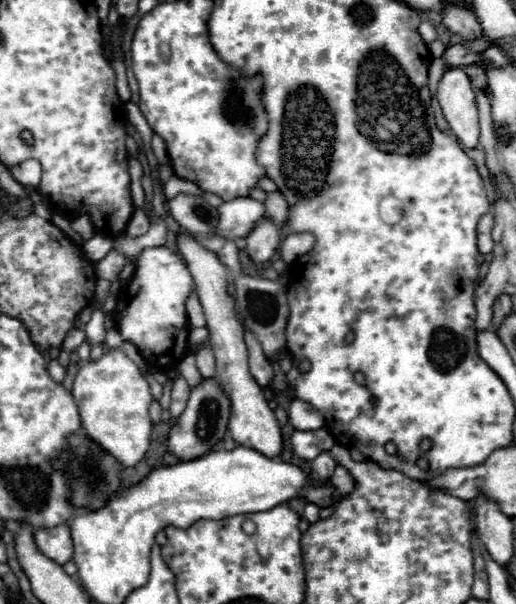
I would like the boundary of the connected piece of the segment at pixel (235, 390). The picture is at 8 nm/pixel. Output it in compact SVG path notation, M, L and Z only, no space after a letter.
M189 234L177 236L177 250L191 272L193 288L197 292L201 306L203 306L203 314L205 314L207 330L209 330L209 344L211 344L211 350L215 354L215 362L217 362L217 384L223 388L225 394L229 394L229 400L231 400L229 434L241 446L249 446L253 450L259 450L261 454L265 454L269 458L279 456L281 446L283 446L281 428L277 424L277 418L275 418L269 402L263 396L261 386L253 380L253 376L249 372L247 346L243 340L243 324L241 324L239 314L237 314L237 304L235 304L233 296L227 292L229 270L219 260L219 256L215 252L201 246Z

